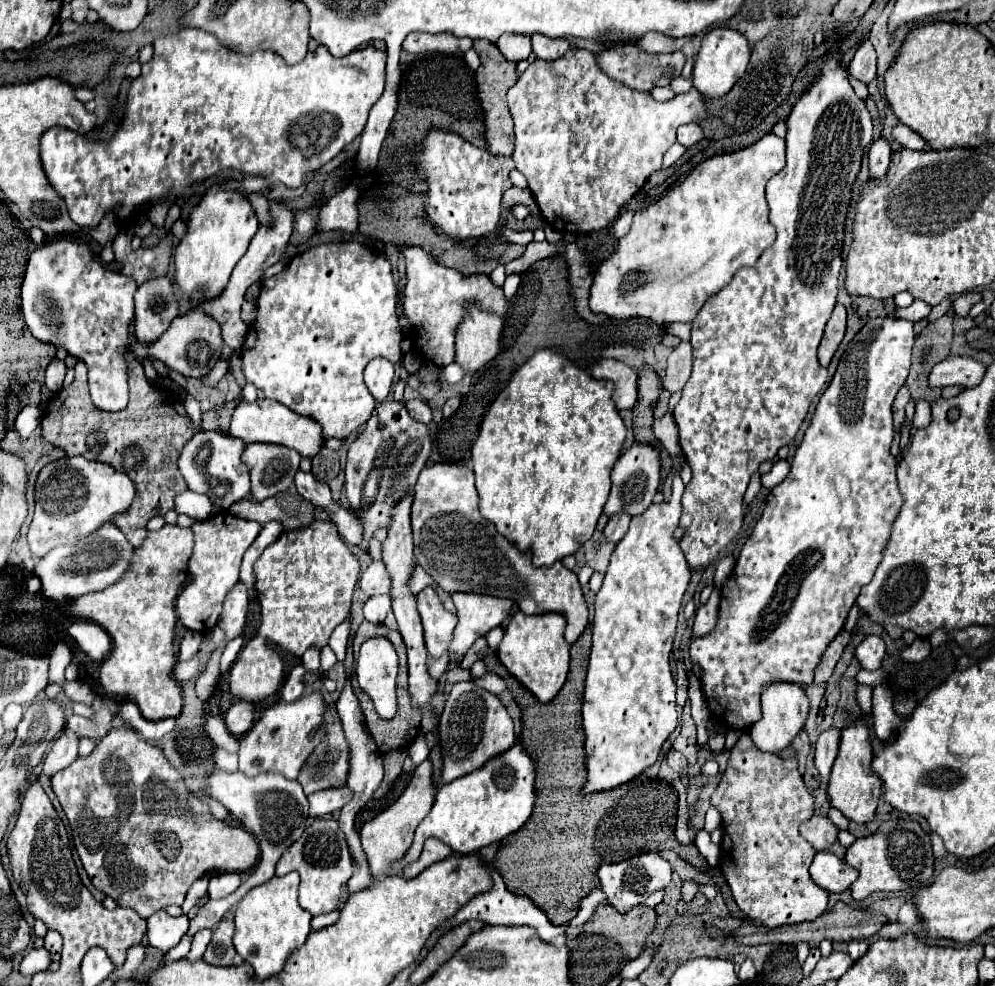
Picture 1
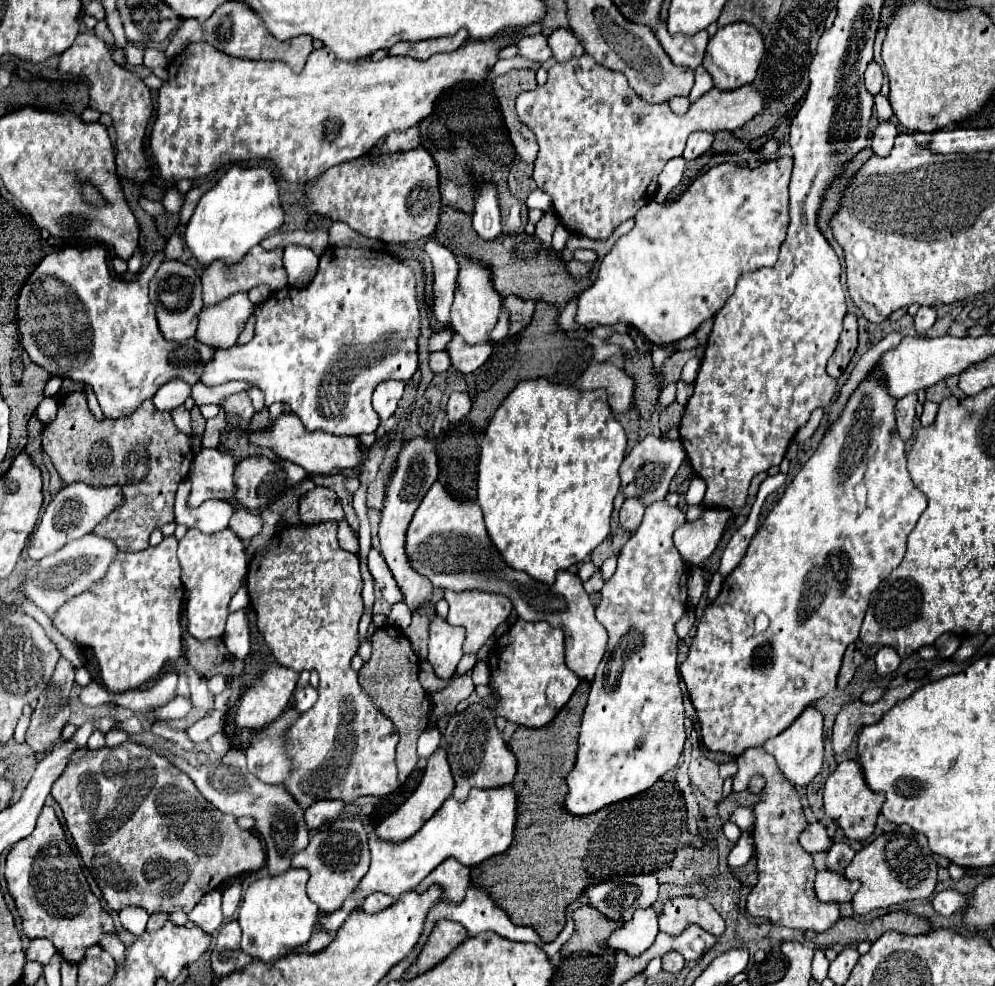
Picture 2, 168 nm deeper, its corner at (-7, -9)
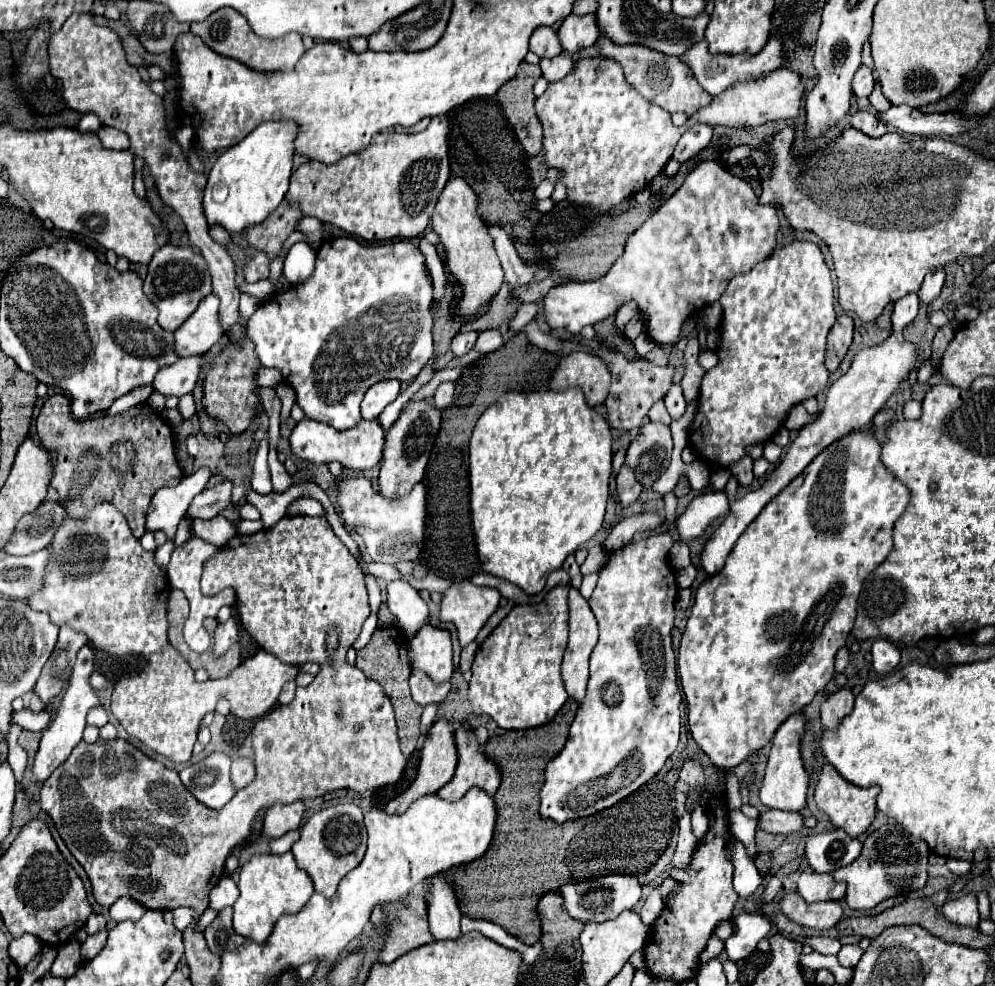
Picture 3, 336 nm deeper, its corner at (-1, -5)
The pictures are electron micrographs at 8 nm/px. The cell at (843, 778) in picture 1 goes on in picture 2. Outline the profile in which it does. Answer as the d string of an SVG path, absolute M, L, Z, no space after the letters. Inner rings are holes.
M857 760L839 762L835 772L825 782L825 792L823 792L825 814L831 816L843 828L845 836L851 840L865 840L873 834L883 802L885 802L883 794L875 794L871 788L867 788L865 774Z

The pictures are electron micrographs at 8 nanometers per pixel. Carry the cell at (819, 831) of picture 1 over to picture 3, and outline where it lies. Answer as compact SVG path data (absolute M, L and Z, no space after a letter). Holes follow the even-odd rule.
M767 810L757 818L757 828L771 834L793 834L803 828L803 816L797 812L783 810Z

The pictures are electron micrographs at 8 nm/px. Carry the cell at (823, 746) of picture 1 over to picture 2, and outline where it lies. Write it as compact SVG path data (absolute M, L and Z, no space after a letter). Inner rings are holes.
M887 694L875 704L863 704L861 700L847 704L839 712L835 726L833 726L831 744L833 744L835 756L841 756L853 744L853 738L855 738L859 726L879 722L883 718L883 714L887 712L887 708L889 708L889 696Z

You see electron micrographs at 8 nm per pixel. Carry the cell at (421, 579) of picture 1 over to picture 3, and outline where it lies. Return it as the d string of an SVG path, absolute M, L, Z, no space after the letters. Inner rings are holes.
M469 580L453 582L441 594L439 620L453 622L459 632L459 644L467 646L497 610L499 600L501 594L495 588L481 588Z

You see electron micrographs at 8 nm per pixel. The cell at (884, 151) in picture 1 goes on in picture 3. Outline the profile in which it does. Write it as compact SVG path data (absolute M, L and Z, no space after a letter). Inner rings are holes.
M859 110L859 112L855 112L855 114L851 116L851 124L853 124L857 130L861 130L863 134L873 136L873 138L879 138L879 136L883 136L883 134L887 132L887 126L881 124L881 120L879 120L875 114L863 112L863 110Z

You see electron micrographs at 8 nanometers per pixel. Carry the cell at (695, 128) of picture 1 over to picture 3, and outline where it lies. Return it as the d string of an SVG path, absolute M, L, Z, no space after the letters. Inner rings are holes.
M695 124L691 128L687 128L673 152L673 158L679 160L679 162L687 162L691 160L693 156L697 156L703 148L709 146L711 142L711 136L713 136L713 128L709 124Z

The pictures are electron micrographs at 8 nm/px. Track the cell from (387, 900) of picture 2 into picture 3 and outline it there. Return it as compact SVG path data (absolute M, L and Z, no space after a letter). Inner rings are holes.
M411 892L403 900L397 900L393 904L385 904L385 906L377 906L377 910L373 910L373 914L371 914L371 922L375 928L383 930L383 946L379 952L379 962L385 962L385 964L397 960L399 956L411 952L423 944L433 942L433 936L429 934L429 928L427 928L427 904L425 904L423 894Z

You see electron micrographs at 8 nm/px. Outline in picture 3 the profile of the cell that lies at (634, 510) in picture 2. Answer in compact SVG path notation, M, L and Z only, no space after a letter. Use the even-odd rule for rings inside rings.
M623 464L619 474L617 474L617 494L619 494L619 500L627 506L627 504L631 504L631 502L635 502L639 498L641 490L643 490L643 486L637 482L635 472L629 470L627 464Z

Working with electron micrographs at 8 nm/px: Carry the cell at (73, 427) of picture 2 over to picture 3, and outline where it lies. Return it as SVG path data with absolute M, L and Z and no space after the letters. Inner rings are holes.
M55 394L45 400L45 406L37 416L37 432L41 442L59 454L55 462L55 476L51 480L51 486L59 492L59 502L65 506L67 514L73 518L81 518L89 514L89 510L95 504L111 502L123 512L135 538L141 538L145 532L145 510L149 508L153 494L161 486L175 486L183 476L175 456L175 442L173 442L171 428L147 404L139 404L115 416L77 420L69 414L69 400L63 394Z

